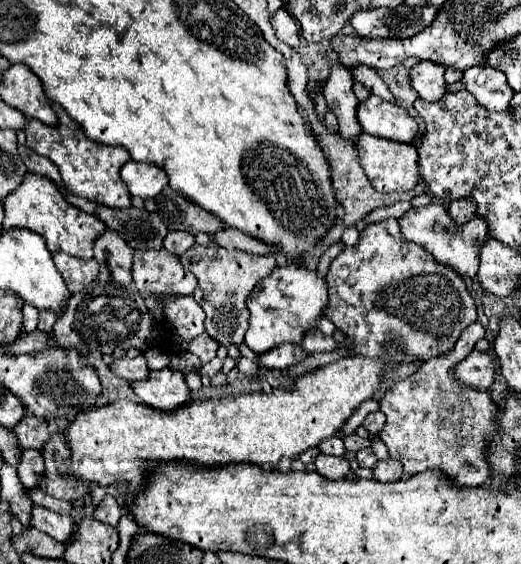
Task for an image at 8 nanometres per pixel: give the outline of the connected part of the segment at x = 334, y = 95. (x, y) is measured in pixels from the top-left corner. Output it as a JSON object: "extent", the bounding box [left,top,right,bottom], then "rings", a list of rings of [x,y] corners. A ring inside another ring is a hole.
{"extent":[323,62,361,138],"rings":[[[335,62],[331,66],[331,74],[325,82],[323,94],[325,94],[327,106],[335,112],[335,116],[339,120],[339,132],[345,138],[357,138],[361,134],[361,126],[355,116],[359,100],[355,98],[351,86],[353,86],[351,70],[347,70],[345,66],[339,66],[339,62]]]}

